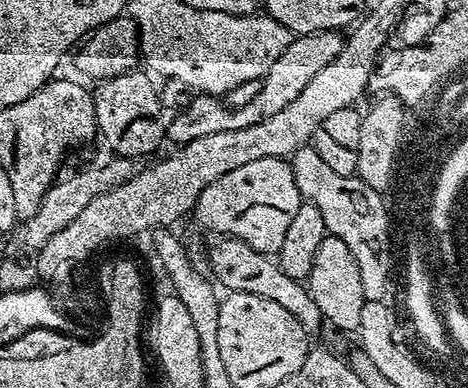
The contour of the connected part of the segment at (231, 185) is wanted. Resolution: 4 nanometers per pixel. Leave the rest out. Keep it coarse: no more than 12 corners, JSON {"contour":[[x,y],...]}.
{"contour":[[280,156],[223,174],[205,228],[280,253],[303,197]]}

